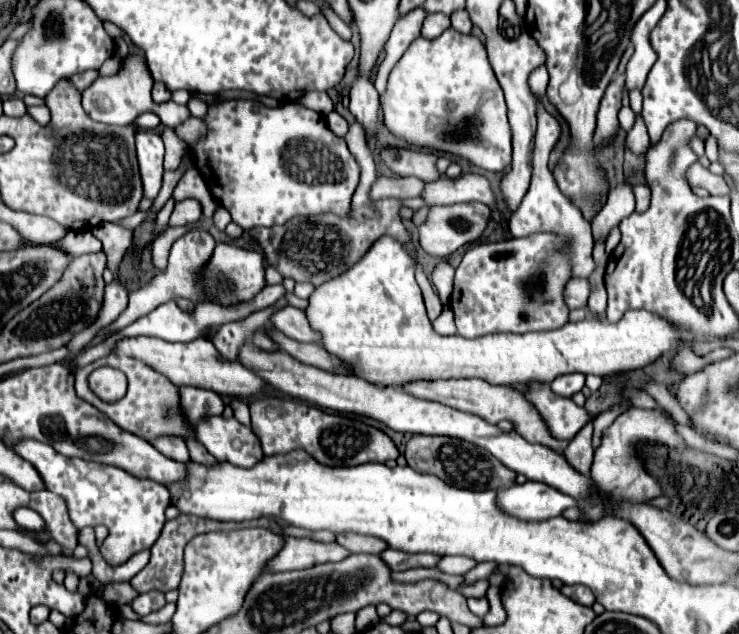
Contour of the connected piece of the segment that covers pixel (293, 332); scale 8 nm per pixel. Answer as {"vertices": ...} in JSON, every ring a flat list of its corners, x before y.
{"vertices":[[284,306,284,308,278,308,272,316,270,316,270,324,284,332,288,338,292,340,298,340,298,342,318,342,320,334,314,332,306,320,306,314,304,310,300,308,294,308,294,306]]}

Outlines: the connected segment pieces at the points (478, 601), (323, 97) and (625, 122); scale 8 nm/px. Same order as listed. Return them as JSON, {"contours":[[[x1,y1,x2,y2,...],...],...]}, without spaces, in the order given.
{"contours":[[[484,596,484,598,468,598,468,608,470,608,476,616,484,618,484,616,488,614,488,610,490,610,490,604,488,604,488,598,486,598,486,596]],[[306,92,304,96,300,96,300,100,296,100,300,106,306,106,306,108,312,108,320,114,328,114,334,110,334,104,326,92]],[[622,106,618,118,620,118,620,126,622,126,626,132,634,126,634,120,636,120,636,116,634,116,634,112,632,112,630,106]]]}

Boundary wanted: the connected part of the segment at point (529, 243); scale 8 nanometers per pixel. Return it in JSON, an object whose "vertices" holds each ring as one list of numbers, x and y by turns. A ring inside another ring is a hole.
{"vertices":[[534,234,470,248,456,268,454,292,450,296,458,334,478,338,490,332,524,334,564,326,570,310,564,304,562,290,570,280,570,260,558,250,566,242,566,238,554,234]]}

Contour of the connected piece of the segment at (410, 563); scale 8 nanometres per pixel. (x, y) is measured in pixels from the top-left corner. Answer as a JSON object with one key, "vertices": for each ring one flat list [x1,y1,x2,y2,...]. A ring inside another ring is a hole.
{"vertices":[[384,550,382,560,394,570,410,570,410,568,434,568,436,560,440,560,442,556,432,556,432,554,408,554,408,552,400,552,400,550]]}

